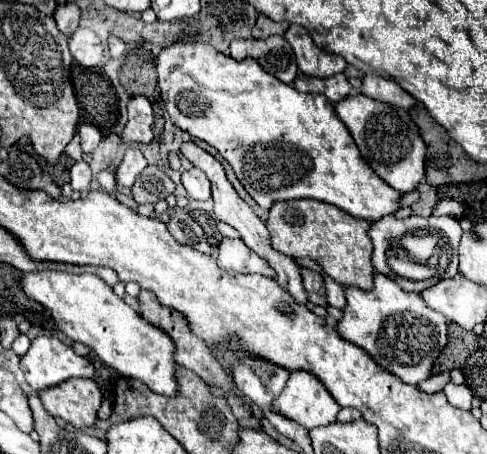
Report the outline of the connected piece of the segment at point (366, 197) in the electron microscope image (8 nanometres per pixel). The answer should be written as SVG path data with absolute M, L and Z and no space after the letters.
M172 43L156 57L156 69L160 95L172 123L218 149L260 207L270 209L272 203L286 199L316 199L366 221L376 221L400 209L402 193L390 189L362 161L346 125L334 113L334 105L320 93L298 93L266 73L252 57L234 61L208 43Z

